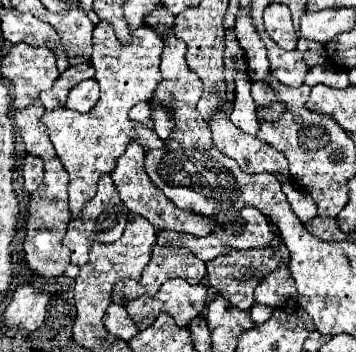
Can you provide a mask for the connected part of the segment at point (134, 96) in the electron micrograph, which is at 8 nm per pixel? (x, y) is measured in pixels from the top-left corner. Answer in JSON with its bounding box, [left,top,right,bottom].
[42,21,164,219]

